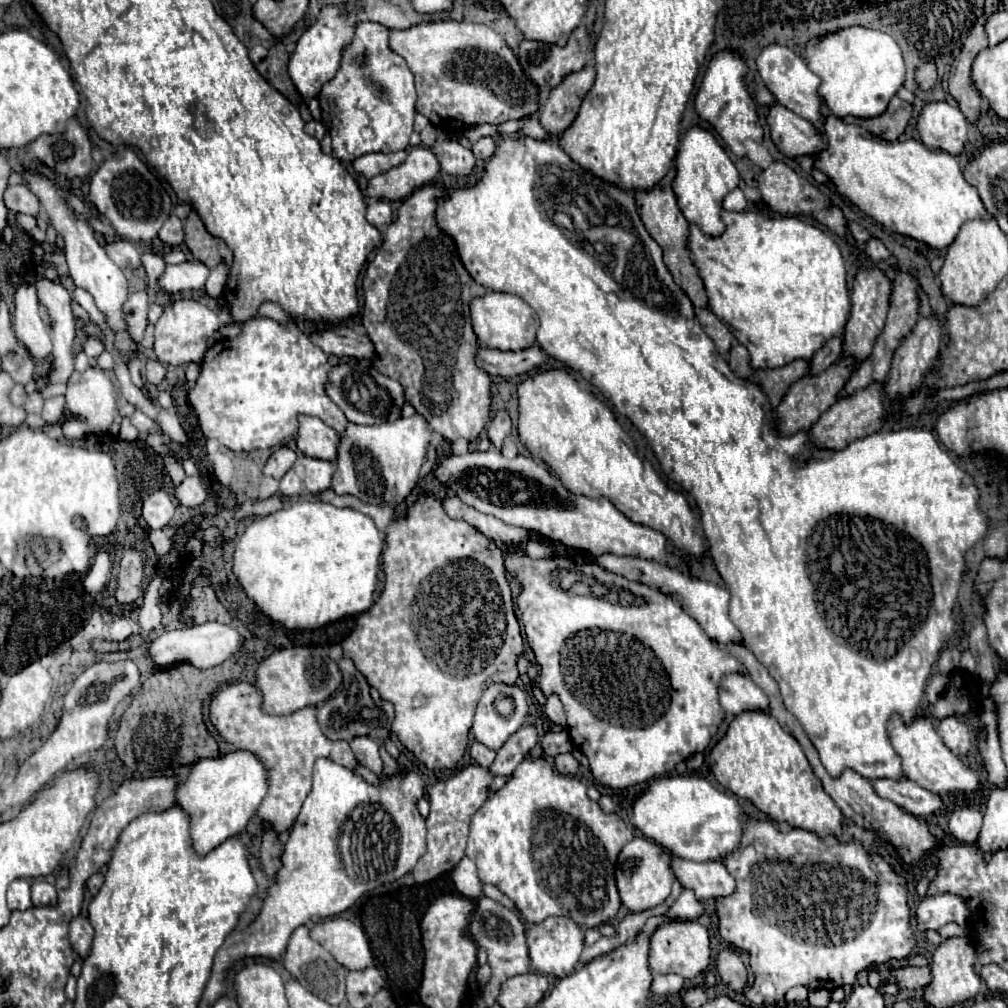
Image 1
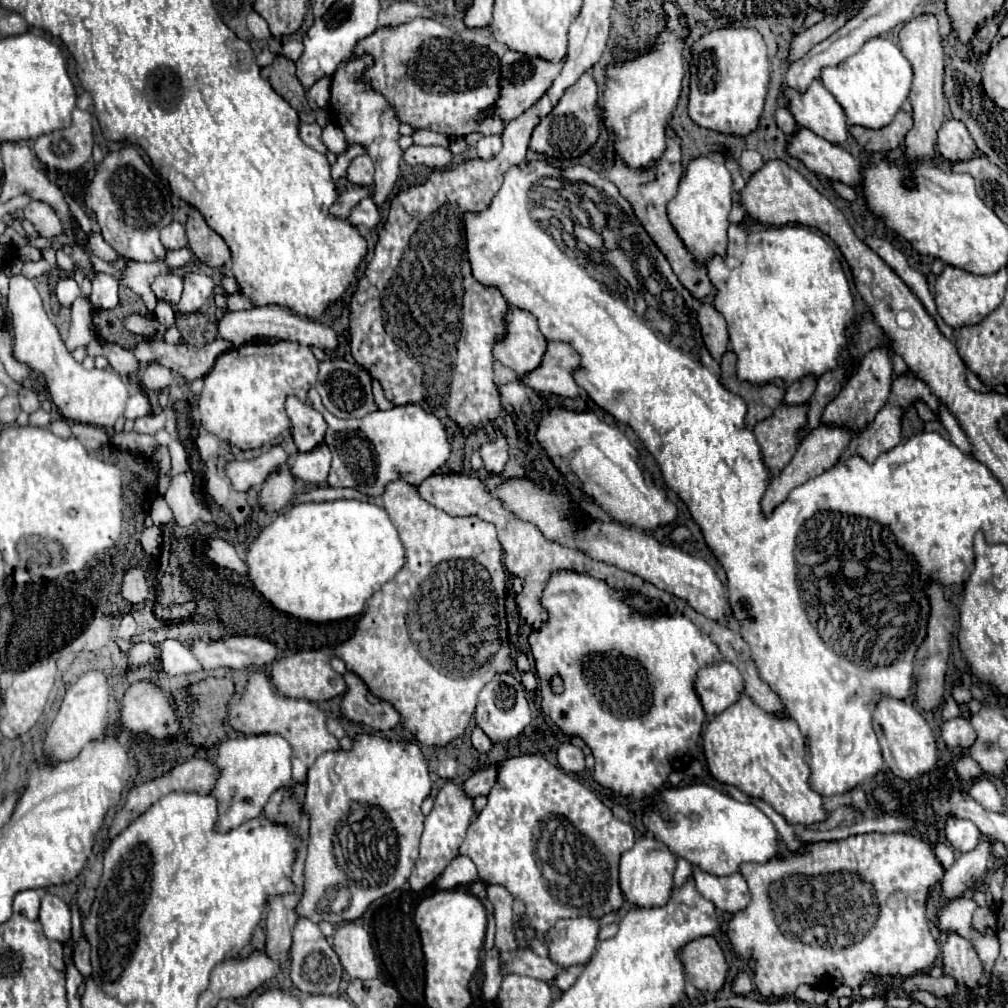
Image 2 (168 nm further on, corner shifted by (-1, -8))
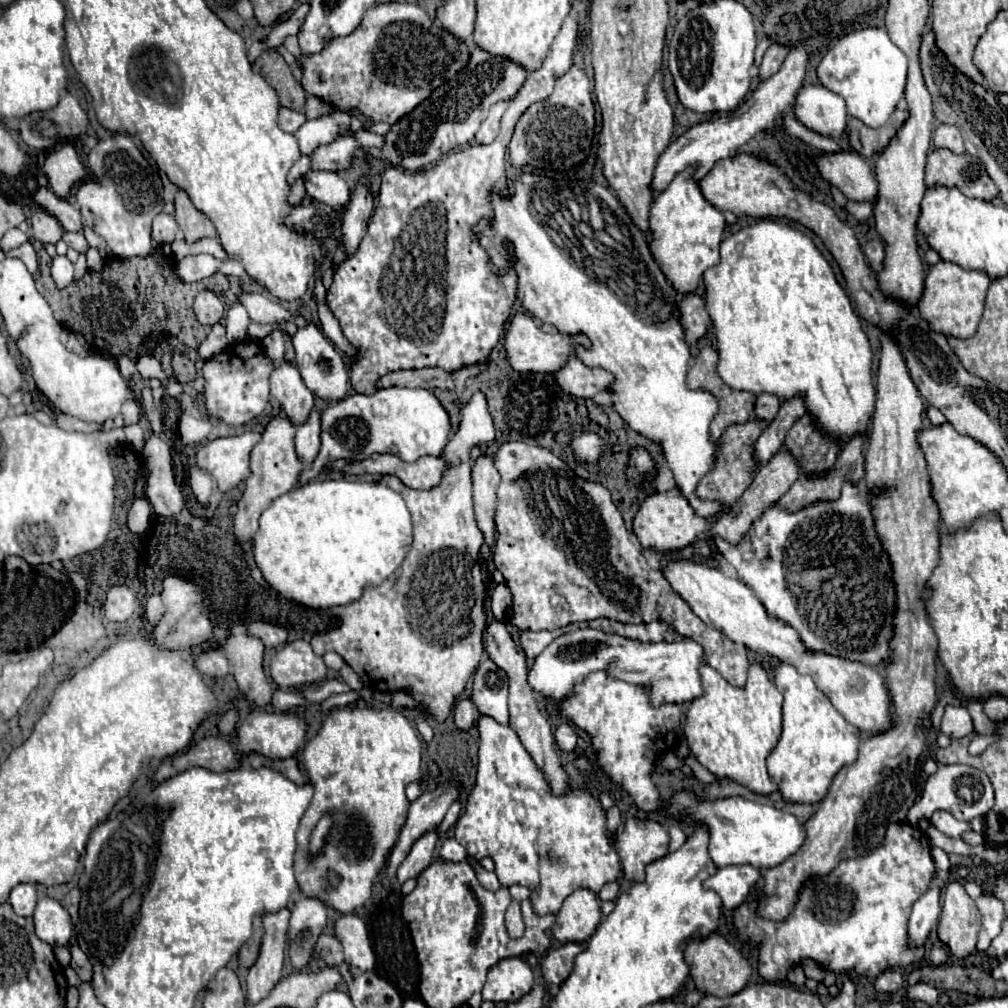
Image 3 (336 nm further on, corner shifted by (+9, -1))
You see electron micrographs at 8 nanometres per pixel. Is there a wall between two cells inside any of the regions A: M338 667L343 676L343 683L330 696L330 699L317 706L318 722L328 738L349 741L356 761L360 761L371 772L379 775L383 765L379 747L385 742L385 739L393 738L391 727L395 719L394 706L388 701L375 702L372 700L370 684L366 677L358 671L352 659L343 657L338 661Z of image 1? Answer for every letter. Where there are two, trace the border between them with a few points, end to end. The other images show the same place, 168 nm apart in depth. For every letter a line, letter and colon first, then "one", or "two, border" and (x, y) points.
A: two, border (348, 740), (357, 735), (365, 735), (380, 743)

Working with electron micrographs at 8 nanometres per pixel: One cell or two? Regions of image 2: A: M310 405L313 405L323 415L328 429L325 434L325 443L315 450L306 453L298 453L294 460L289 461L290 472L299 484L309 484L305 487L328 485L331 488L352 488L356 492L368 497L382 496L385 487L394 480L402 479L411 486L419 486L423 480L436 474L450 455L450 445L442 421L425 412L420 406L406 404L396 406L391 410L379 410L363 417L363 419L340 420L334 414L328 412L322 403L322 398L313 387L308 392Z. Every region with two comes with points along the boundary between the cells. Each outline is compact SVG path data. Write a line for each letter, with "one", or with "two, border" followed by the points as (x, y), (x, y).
A: two, border (324, 443), (331, 455), (330, 470), (326, 477), (326, 484)

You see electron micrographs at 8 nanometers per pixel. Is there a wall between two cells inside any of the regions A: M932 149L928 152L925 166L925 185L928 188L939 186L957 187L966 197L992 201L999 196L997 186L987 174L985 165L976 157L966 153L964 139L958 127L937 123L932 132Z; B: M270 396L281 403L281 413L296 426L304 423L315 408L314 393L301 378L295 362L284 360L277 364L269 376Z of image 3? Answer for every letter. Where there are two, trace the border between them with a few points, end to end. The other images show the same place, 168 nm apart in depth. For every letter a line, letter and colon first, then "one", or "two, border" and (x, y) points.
A: two, border (933, 148), (943, 147), (955, 153), (965, 153)
B: one

